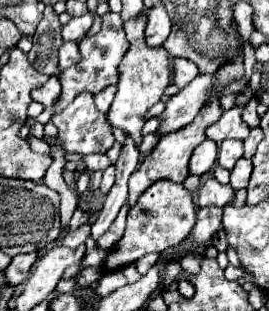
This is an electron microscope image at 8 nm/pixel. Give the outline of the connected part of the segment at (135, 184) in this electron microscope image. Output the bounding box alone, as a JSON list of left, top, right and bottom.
[128,99,222,207]

